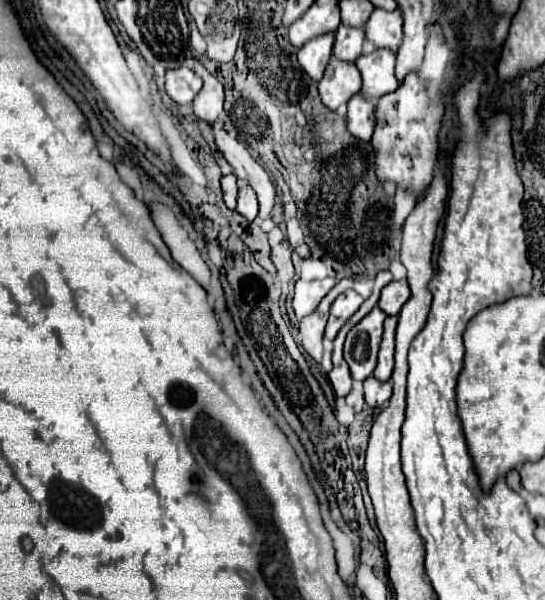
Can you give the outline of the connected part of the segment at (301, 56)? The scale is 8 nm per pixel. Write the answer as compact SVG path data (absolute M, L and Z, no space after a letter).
M334 33L316 37L314 41L308 41L302 49L298 49L298 63L300 63L300 67L316 83L322 79L324 69L326 69L330 57L332 57L332 43L334 43Z

